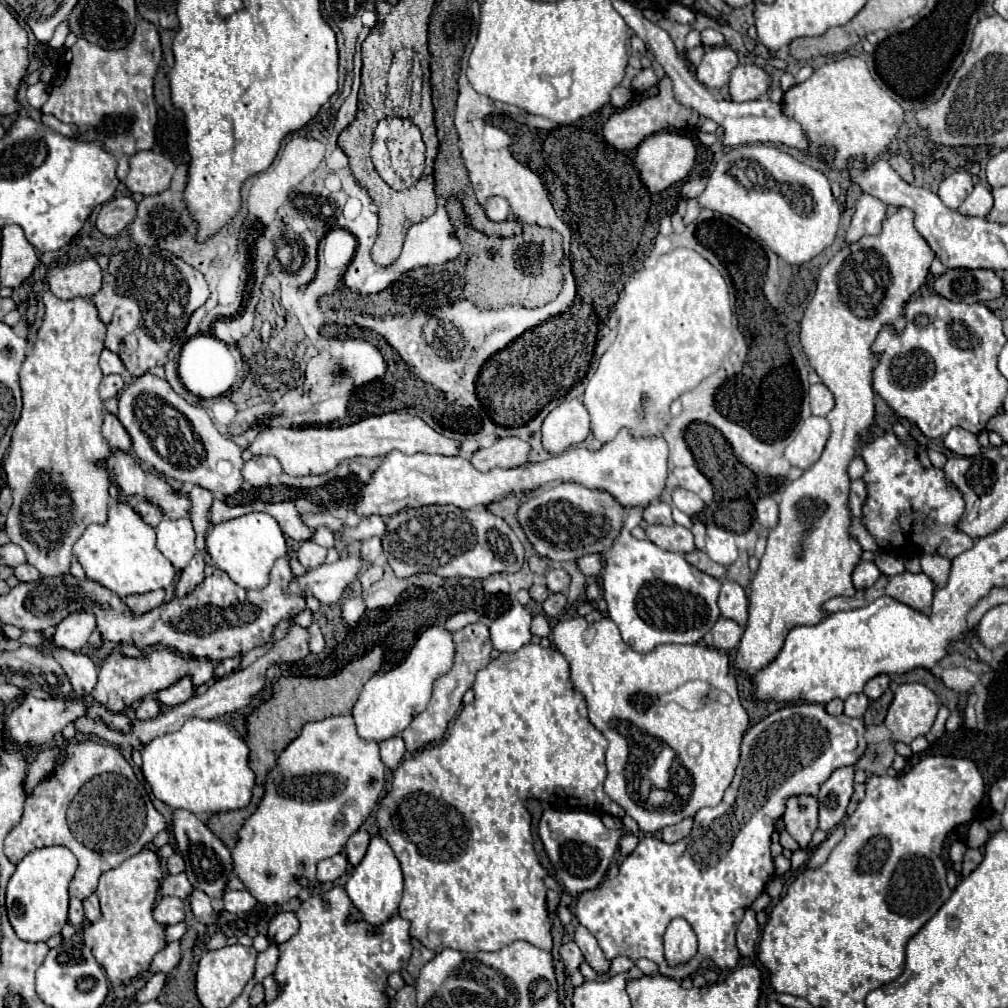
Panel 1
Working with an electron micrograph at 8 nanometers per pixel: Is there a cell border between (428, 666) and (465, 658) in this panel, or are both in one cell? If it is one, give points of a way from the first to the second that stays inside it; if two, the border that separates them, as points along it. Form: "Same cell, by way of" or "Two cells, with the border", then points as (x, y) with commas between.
Two cells, with the border (401, 736), (401, 733), (410, 725), (410, 722), (428, 707), (432, 697), (434, 682), (452, 669), (456, 655), (456, 643), (454, 642), (453, 633)

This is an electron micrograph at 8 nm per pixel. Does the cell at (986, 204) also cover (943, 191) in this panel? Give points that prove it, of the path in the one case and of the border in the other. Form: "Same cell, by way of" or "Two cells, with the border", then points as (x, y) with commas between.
Two cells, with the border (958, 211), (958, 208), (962, 205), (962, 202), (964, 202), (964, 200), (966, 200), (966, 198), (972, 193), (976, 181)

